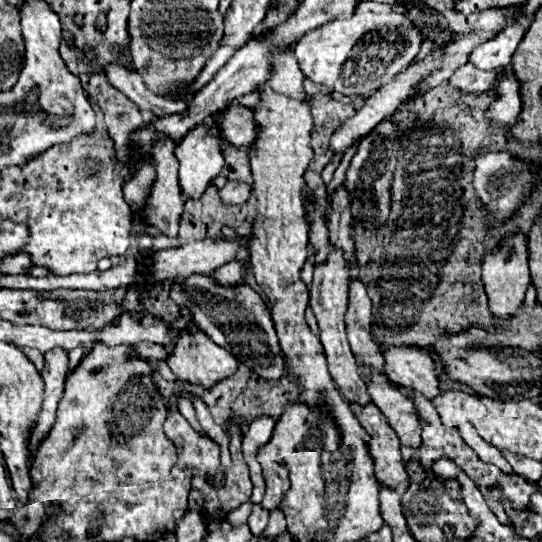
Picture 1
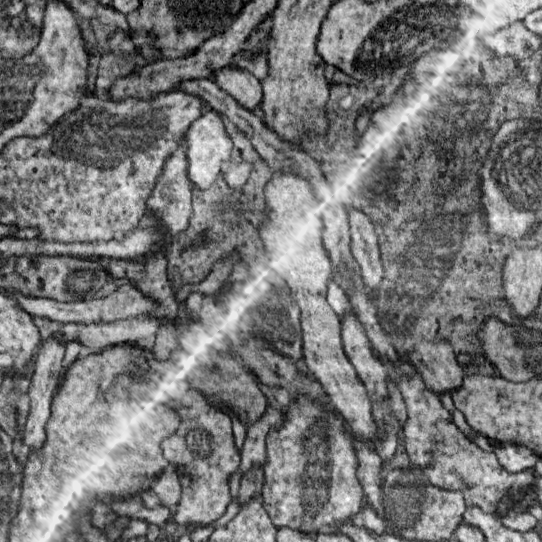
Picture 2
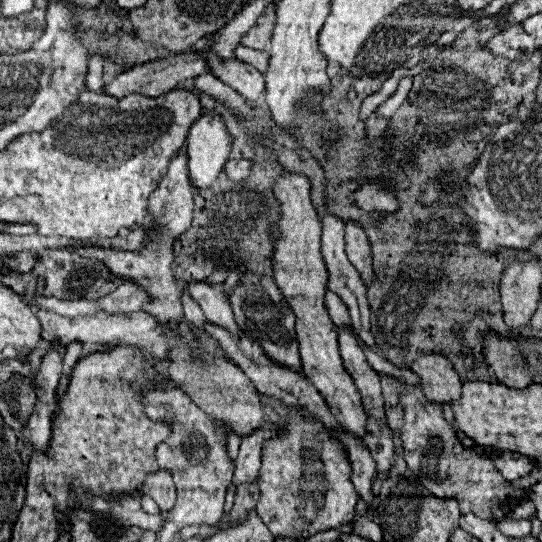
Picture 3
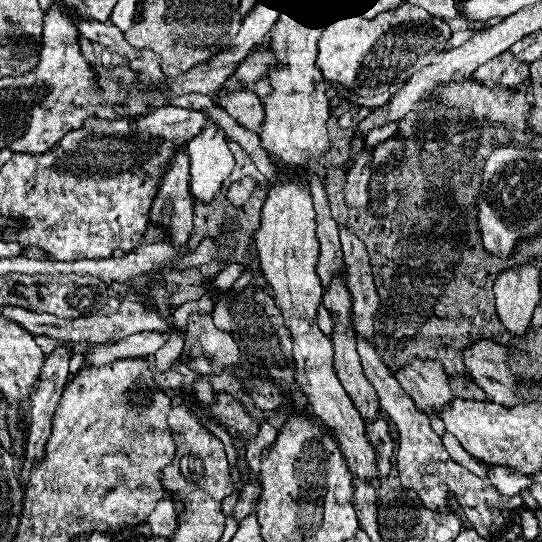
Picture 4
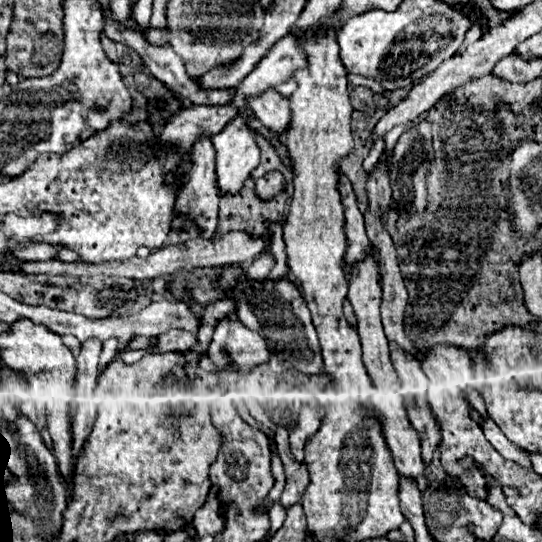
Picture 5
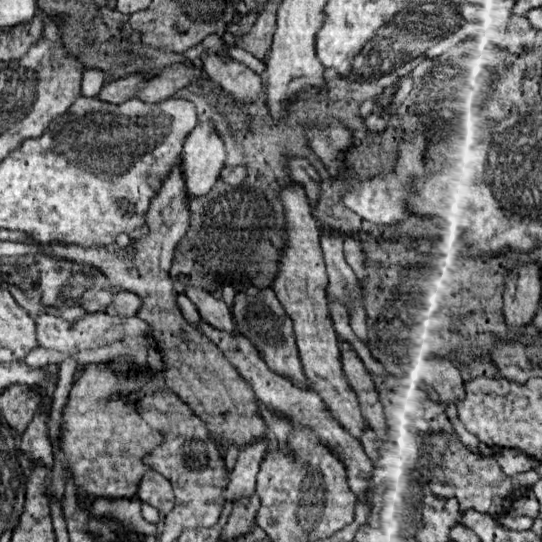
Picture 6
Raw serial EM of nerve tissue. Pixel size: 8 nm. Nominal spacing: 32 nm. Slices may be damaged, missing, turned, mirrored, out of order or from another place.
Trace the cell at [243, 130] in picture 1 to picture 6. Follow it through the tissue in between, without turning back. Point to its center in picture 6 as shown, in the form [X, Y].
[233, 77]

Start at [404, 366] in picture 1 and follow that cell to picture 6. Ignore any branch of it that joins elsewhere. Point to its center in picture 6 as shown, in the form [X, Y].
[445, 383]

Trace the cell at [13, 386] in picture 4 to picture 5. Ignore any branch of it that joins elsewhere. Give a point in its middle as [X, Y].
[51, 371]

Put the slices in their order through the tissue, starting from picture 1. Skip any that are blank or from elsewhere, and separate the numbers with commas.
1, 5, 4, 2, 3, 6

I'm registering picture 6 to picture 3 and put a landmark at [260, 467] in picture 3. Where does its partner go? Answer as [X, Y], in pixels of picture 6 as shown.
[259, 472]

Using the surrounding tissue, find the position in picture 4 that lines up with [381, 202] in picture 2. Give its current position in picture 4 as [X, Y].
[373, 229]

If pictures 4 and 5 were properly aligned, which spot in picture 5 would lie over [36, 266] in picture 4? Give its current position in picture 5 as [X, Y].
[62, 268]

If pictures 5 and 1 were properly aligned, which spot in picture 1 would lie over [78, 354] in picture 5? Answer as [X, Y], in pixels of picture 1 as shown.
[42, 367]

